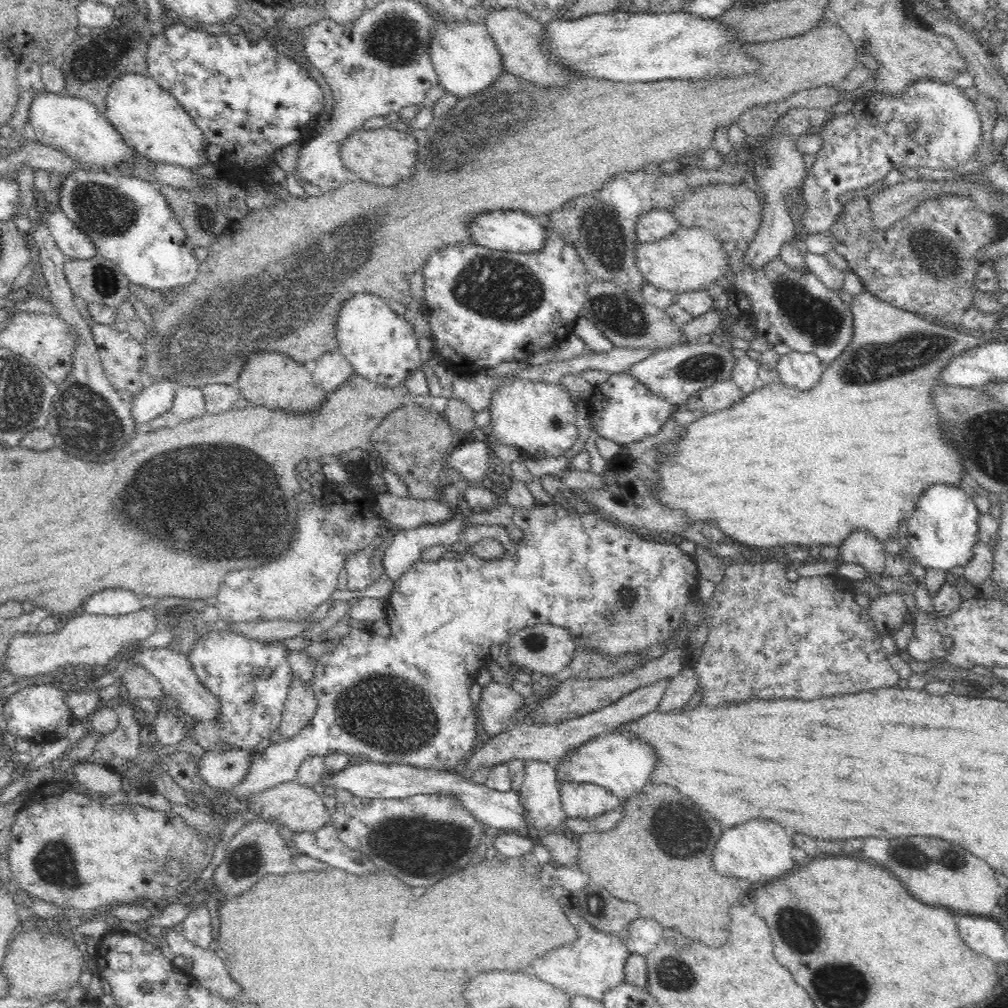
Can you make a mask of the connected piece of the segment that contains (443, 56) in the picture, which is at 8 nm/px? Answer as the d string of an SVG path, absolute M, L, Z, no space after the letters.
M438 20L429 40L429 59L439 83L455 98L468 98L484 92L505 71L498 47L486 25L466 21Z

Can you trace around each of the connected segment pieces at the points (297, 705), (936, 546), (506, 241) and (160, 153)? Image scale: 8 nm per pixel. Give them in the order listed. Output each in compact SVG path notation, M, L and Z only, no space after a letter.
M292 680L284 703L282 722L276 732L261 740L256 751L263 751L271 744L279 743L296 736L304 726L312 721L317 710L317 698L313 687L305 682Z
M935 484L921 492L912 516L907 519L907 554L925 569L950 571L954 566L965 566L973 555L978 538L979 510L972 496L959 486Z
M495 210L477 214L469 223L468 231L474 245L490 250L506 252L534 252L540 250L546 242L546 229L541 219L520 211Z
M128 73L117 78L106 96L106 119L110 121L126 144L150 161L182 166L195 170L209 163L206 147L210 144L176 98L172 97L148 74Z

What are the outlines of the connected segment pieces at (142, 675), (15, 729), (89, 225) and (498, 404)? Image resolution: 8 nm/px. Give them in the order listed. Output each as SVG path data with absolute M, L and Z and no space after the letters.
M142 665L128 666L120 684L127 688L127 697L133 702L142 698L151 698L156 701L163 696L163 686L159 680Z
M59 683L28 685L10 695L4 704L4 719L9 731L23 739L43 744L66 736L68 725L71 723L71 711L64 699L64 689L61 685Z
M77 169L65 178L58 188L54 204L68 215L68 218L84 232L96 247L96 254L112 260L136 286L152 290L176 289L196 280L199 260L194 246L189 242L166 197L158 186L140 178L116 177L103 171Z
M522 378L504 380L492 391L489 431L496 442L514 446L530 458L562 456L574 446L578 438L575 403L572 395L560 383L550 384Z

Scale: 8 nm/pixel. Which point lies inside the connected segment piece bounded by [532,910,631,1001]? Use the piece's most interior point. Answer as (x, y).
(596, 961)

